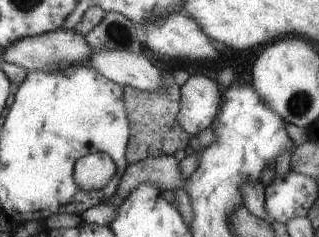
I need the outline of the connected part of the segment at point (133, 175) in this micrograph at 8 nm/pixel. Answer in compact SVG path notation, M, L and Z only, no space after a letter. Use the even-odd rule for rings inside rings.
M173 155L148 157L144 159L142 163L127 165L115 194L102 203L111 204L117 207L124 198L126 198L129 191L136 188L136 185L140 183L154 185L159 191L164 191L166 189L174 191L175 189L182 189L186 182L187 180L182 176L180 169L178 168L178 161Z

